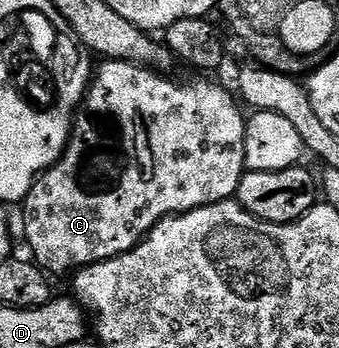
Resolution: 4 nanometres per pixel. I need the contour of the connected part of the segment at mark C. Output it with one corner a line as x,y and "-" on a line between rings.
129,61
103,62
104,66
95,70
92,84
84,95
74,113
72,136
64,154
48,170
37,177
34,187
22,202
24,209
24,237
32,248
31,256
37,265
49,275
55,273
68,273
84,269
87,265
97,265
103,261
114,259
126,251
130,251
139,241
144,240
155,229
156,224
167,217
174,217
178,213
189,213
198,207
213,205
219,201
233,200
244,178
246,168
244,165
244,131
246,113
236,106
237,98
227,93
220,85
212,81
171,81
168,75
161,75
155,69
143,65
135,65

